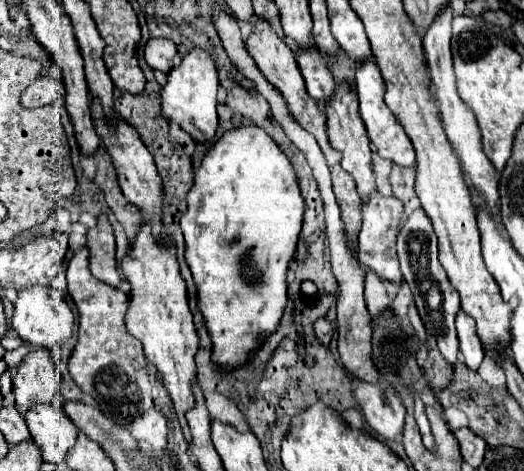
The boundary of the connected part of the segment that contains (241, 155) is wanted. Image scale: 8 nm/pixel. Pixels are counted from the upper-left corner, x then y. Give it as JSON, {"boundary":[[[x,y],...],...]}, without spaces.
{"boundary":[[[241,126],[237,130],[227,132],[203,158],[201,168],[195,174],[195,182],[191,192],[187,194],[187,212],[181,218],[181,230],[185,234],[185,260],[193,272],[193,280],[197,286],[197,298],[199,298],[199,310],[205,316],[205,324],[207,324],[207,332],[211,336],[213,342],[213,354],[211,360],[217,366],[225,366],[225,370],[235,370],[237,366],[243,366],[249,358],[251,352],[257,350],[261,346],[261,342],[265,342],[279,326],[279,320],[283,316],[283,308],[287,304],[287,282],[285,282],[285,274],[287,274],[287,264],[295,254],[295,246],[297,246],[297,238],[301,232],[301,222],[303,222],[303,212],[305,212],[305,202],[301,198],[299,186],[297,186],[297,174],[289,162],[289,158],[281,152],[281,148],[257,126]]]}

